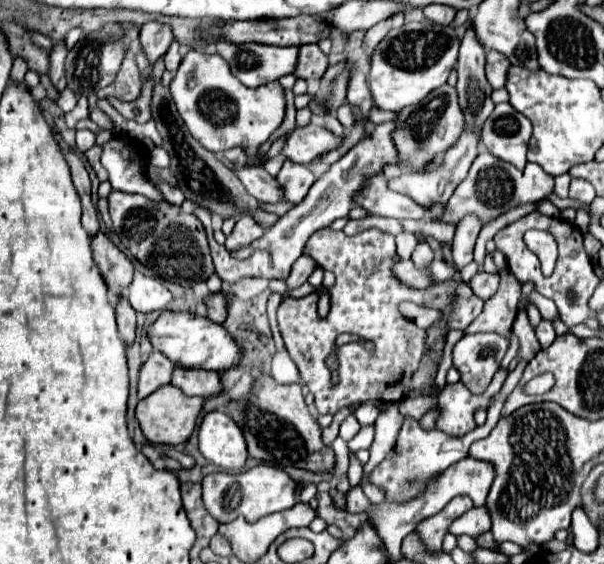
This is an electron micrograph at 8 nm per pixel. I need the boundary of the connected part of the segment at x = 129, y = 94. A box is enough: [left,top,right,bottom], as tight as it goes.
[100,52,140,100]

